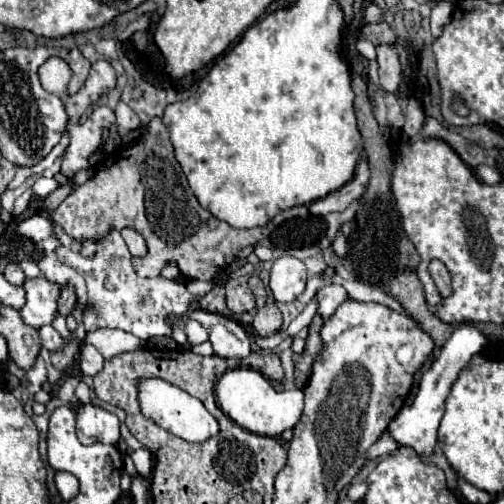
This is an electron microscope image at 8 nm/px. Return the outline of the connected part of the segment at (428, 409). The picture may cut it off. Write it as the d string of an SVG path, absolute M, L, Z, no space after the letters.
M463 323L459 325L453 335L449 337L449 341L443 345L439 357L433 361L433 365L423 373L423 379L421 379L421 385L419 385L419 391L415 395L415 401L409 409L401 409L393 419L391 423L387 425L387 433L399 443L399 445L407 445L407 447L413 447L419 455L425 455L429 457L433 453L433 447L437 443L437 429L439 429L439 423L441 423L441 417L445 413L445 399L451 391L451 385L455 383L459 371L471 361L473 355L477 355L483 347L485 347L487 339L485 335L473 325L473 323Z

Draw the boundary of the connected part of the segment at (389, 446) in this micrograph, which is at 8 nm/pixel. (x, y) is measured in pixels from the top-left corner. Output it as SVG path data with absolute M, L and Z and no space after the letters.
M383 433L383 435L379 437L379 441L377 441L375 445L371 445L371 449L367 451L367 461L373 461L373 459L379 457L379 455L387 455L387 453L391 453L393 449L397 449L397 443L395 443L387 433Z

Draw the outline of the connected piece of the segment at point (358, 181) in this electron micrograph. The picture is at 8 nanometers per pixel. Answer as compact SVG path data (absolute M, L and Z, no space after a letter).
M361 157L359 165L355 169L355 177L347 185L343 185L341 189L329 193L327 197L323 197L319 201L313 201L309 205L309 209L313 215L327 215L331 211L343 211L355 199L359 199L363 195L363 191L367 189L367 183L369 183L369 165L367 165L367 159Z

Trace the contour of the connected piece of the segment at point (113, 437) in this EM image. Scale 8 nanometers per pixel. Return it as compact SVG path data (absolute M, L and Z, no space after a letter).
M79 381L77 385L77 397L81 401L81 409L77 411L77 437L81 443L91 445L95 441L99 443L109 443L109 445L119 445L121 433L119 433L119 419L117 415L95 407L91 403L89 387L85 381Z

